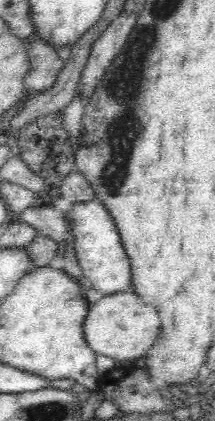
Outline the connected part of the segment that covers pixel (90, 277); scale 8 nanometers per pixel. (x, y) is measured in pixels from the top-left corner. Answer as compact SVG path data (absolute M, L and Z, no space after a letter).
M96 198L72 203L65 212L65 226L73 238L78 266L87 284L102 295L126 293L131 290L130 265L113 218Z

